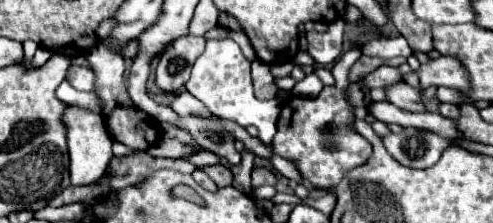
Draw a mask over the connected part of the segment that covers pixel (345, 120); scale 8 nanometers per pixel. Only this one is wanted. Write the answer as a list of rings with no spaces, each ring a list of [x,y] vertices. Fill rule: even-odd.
[[[359,47],[347,49],[335,61],[335,67],[333,67],[335,87],[323,87],[323,91],[315,99],[291,97],[281,109],[281,117],[277,123],[277,137],[273,139],[273,151],[289,161],[297,161],[301,175],[321,189],[337,185],[337,181],[341,181],[347,169],[355,169],[357,165],[363,165],[365,157],[369,157],[371,153],[369,141],[357,135],[351,127],[355,115],[351,111],[353,107],[345,99],[345,89],[349,85],[349,79],[347,79],[349,69],[359,57],[361,57]],[[331,141],[337,143],[335,151],[327,149],[327,143]]]

